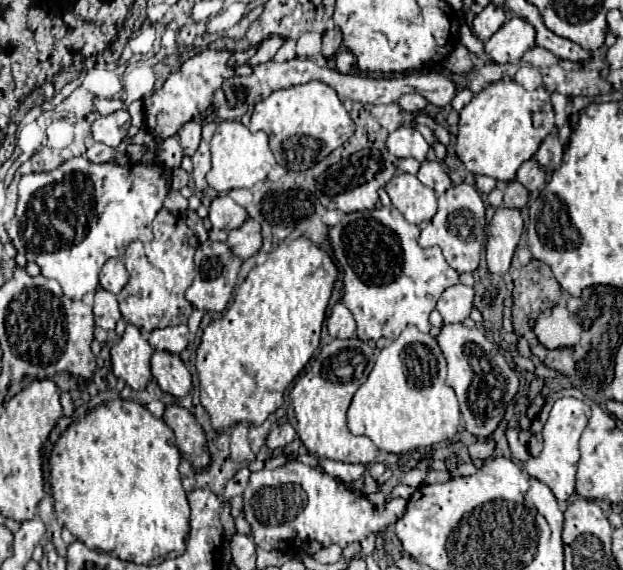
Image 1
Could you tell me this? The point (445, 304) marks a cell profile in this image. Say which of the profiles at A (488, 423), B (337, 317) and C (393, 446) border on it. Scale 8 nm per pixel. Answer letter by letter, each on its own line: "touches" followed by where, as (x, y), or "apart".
A: touches (453, 322)
B: apart
C: apart

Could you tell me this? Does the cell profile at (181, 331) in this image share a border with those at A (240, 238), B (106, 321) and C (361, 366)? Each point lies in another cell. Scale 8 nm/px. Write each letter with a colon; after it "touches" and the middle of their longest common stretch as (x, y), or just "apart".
A: apart
B: apart
C: apart

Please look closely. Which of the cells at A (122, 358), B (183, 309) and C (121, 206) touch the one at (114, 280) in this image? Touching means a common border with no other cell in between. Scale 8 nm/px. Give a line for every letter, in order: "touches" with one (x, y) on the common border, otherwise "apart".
A: apart
B: touches (129, 277)
C: touches (103, 265)

